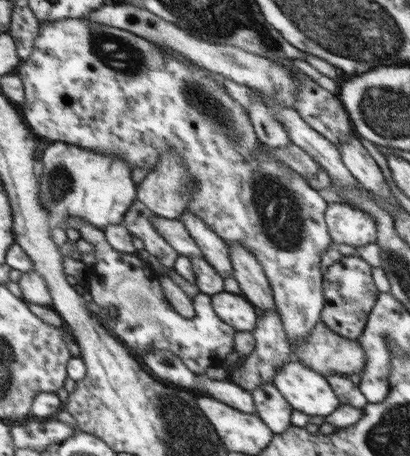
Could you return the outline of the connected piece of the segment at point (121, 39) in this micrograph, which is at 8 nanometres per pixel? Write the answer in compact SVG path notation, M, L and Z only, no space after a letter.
M70 18L67 20L57 21L57 22L41 22L41 36L37 38L36 46L34 49L33 56L29 59L25 59L24 63L20 66L21 71L17 71L16 73L21 73L21 75L31 75L31 77L23 77L24 84L27 85L27 103L25 103L25 107L22 106L22 109L25 109L24 117L33 131L42 138L47 138L51 141L55 142L65 142L67 144L79 145L84 147L85 149L93 149L98 151L99 153L104 153L105 155L114 155L115 157L124 157L135 169L137 167L144 167L149 170L149 173L152 170L155 170L158 165L160 165L160 161L162 155L164 153L168 153L170 149L176 149L178 154L184 159L184 164L186 168L192 173L192 176L195 178L196 181L196 194L188 207L188 211L195 211L199 217L202 217L206 220L206 222L223 238L228 241L228 243L240 243L245 247L249 248L249 251L252 251L260 260L263 265L265 265L265 270L267 271L267 276L269 276L270 282L274 287L274 291L276 293L276 300L278 303L278 311L282 315L282 320L284 321L286 330L290 335L290 342L292 343L293 349L296 349L296 345L299 342L302 342L306 337L312 334L312 331L316 329L318 323L321 322L323 318L323 309L324 306L327 305L327 299L325 299L324 295L324 276L321 272L321 257L327 253L328 249L332 247L332 236L331 233L328 231L327 226L327 209L328 203L325 202L325 199L319 195L317 189L313 189L311 187L311 183L306 181L303 178L303 174L300 174L298 171L295 171L293 168L290 168L287 164L284 164L281 160L277 158L273 159L272 155L270 154L270 145L266 144L265 142L259 139L257 135L257 131L255 131L255 125L253 125L253 118L252 112L249 111L241 102L238 102L229 91L229 88L222 83L219 83L216 79L213 79L211 76L203 73L203 71L197 71L196 69L191 69L191 67L187 67L185 63L181 63L181 61L177 61L173 55L169 55L166 51L163 51L163 47L160 44L156 44L151 40L147 40L143 36L137 35L135 32L131 32L129 30L123 30L113 26L107 26L103 24L99 24L97 22L89 22L89 20L85 19L77 19L77 18Z

